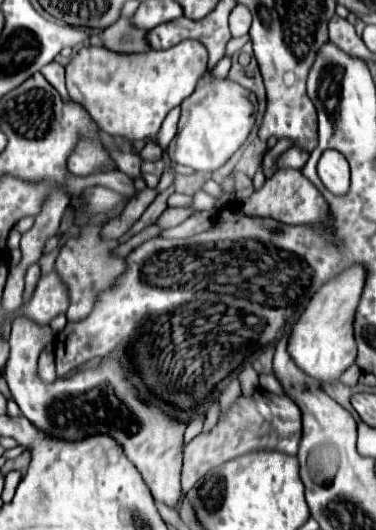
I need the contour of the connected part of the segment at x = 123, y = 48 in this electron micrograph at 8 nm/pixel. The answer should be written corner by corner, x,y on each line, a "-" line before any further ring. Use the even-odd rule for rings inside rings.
118,19
114,25
102,31
102,41
106,49
120,51
120,53
140,53
148,51
148,43
144,39
146,31
136,29
130,25
130,19

